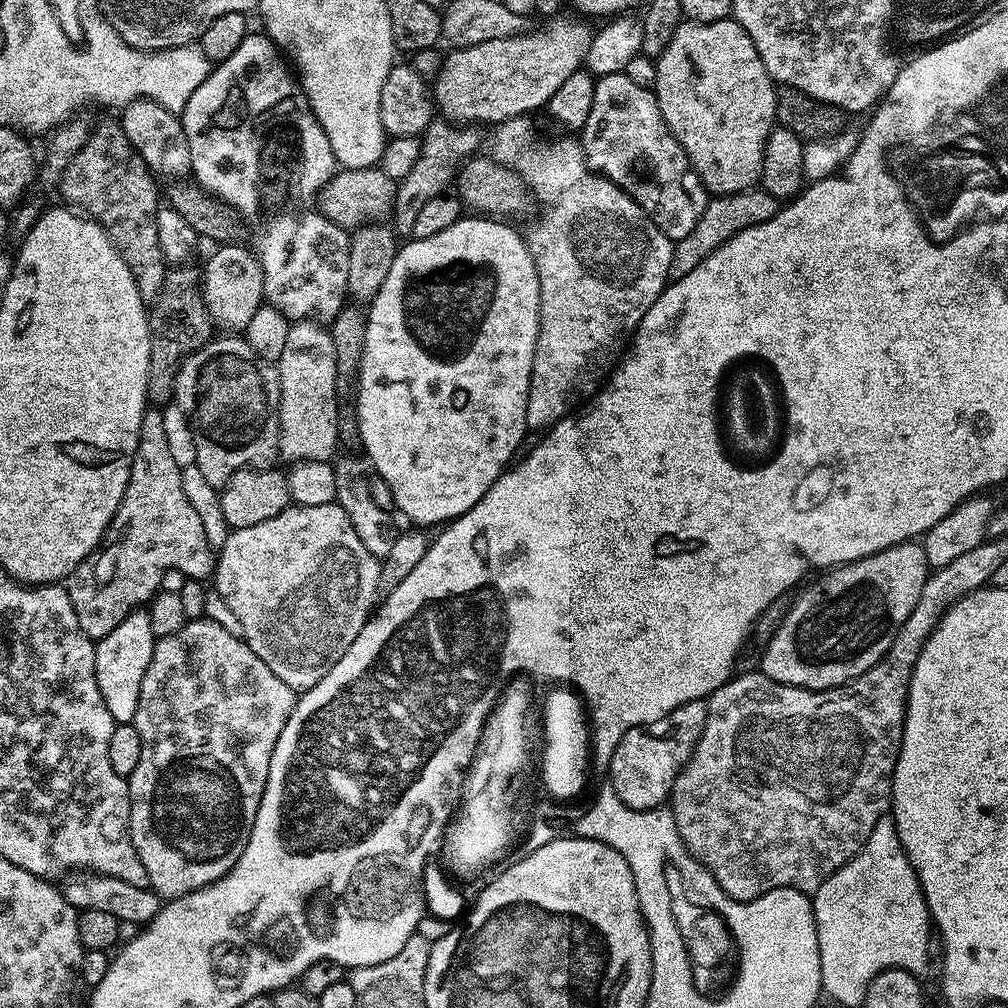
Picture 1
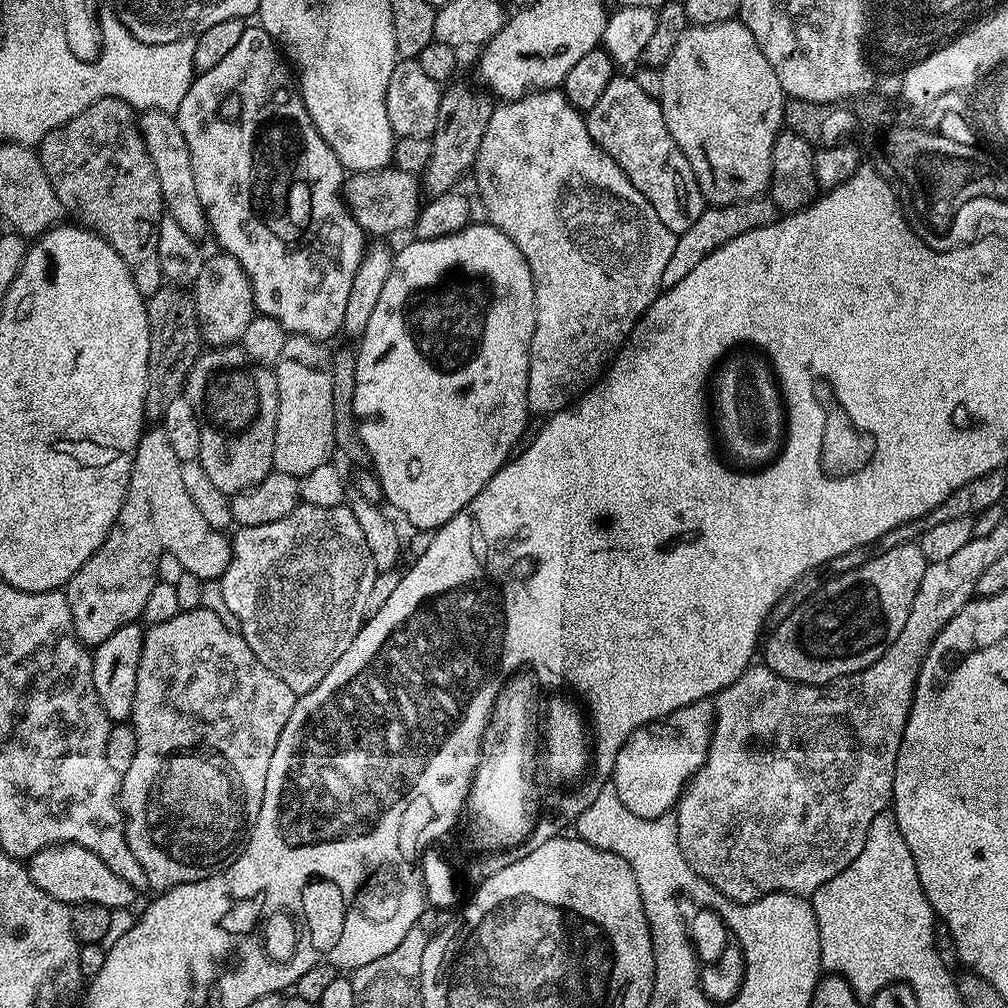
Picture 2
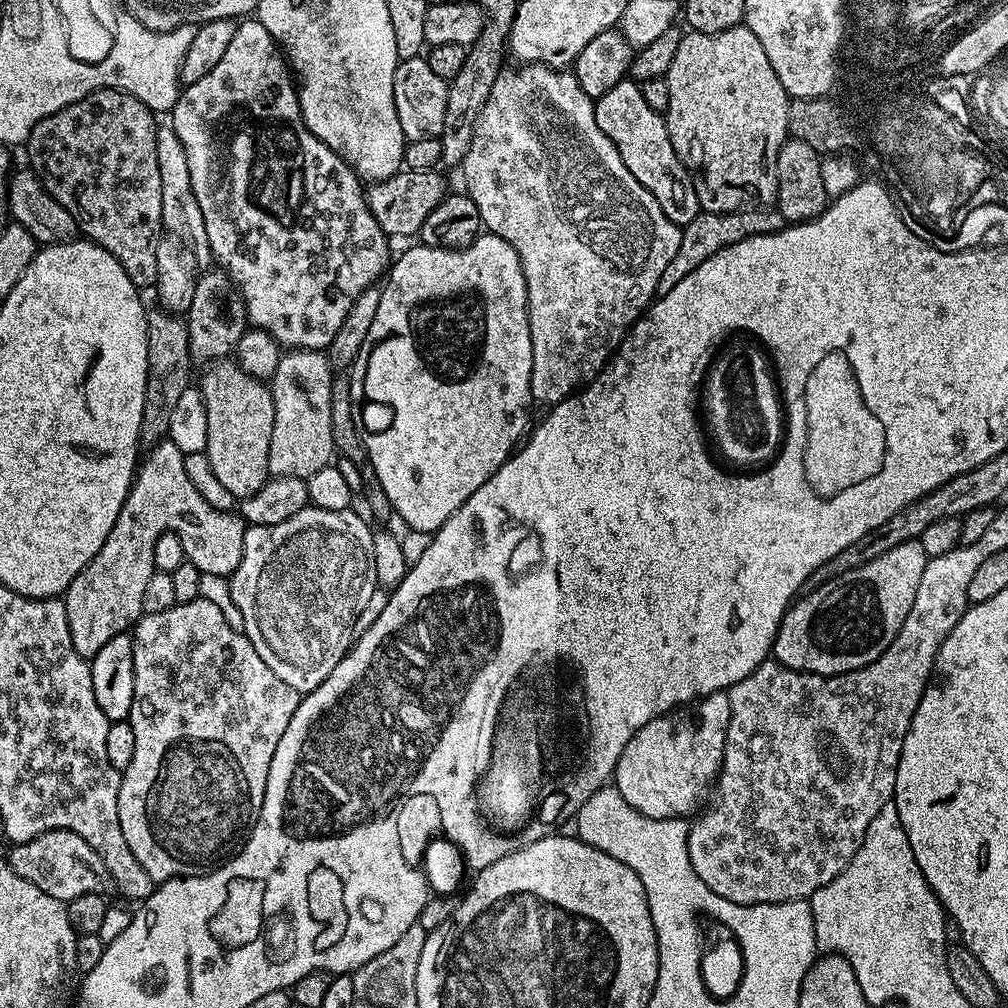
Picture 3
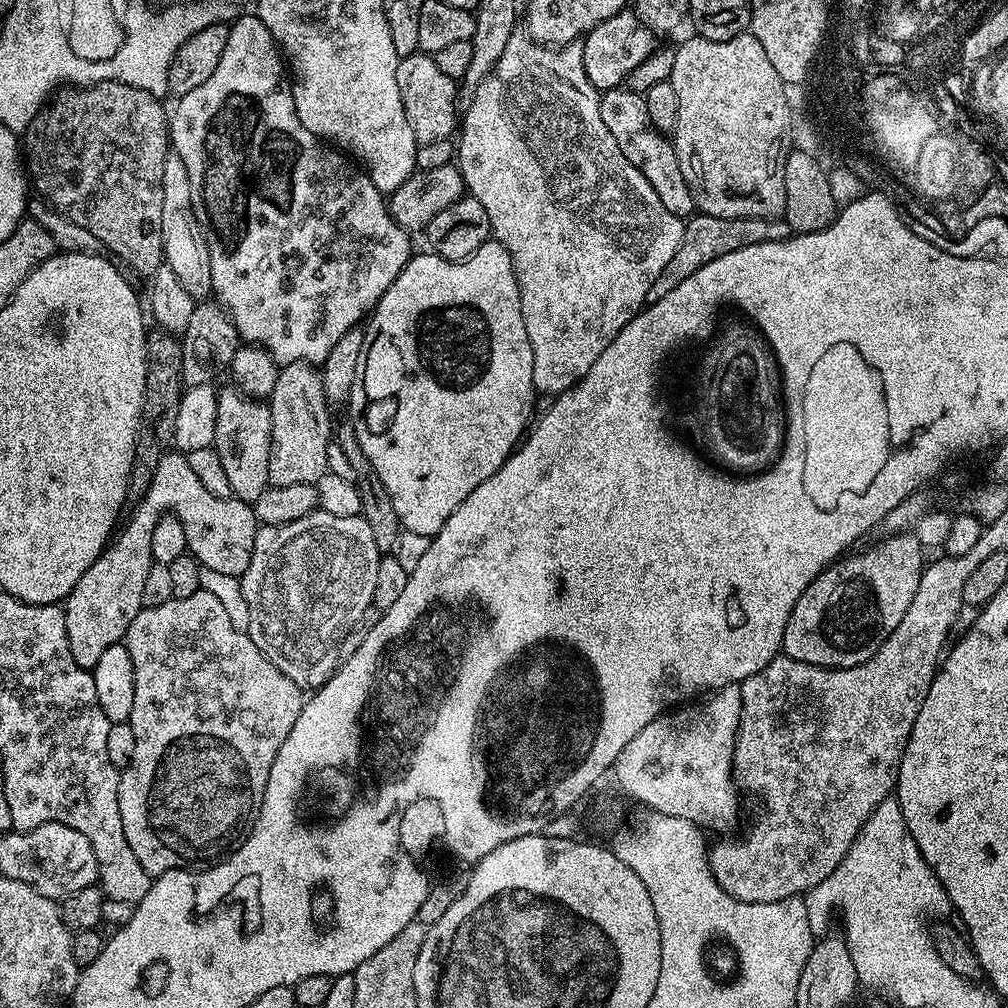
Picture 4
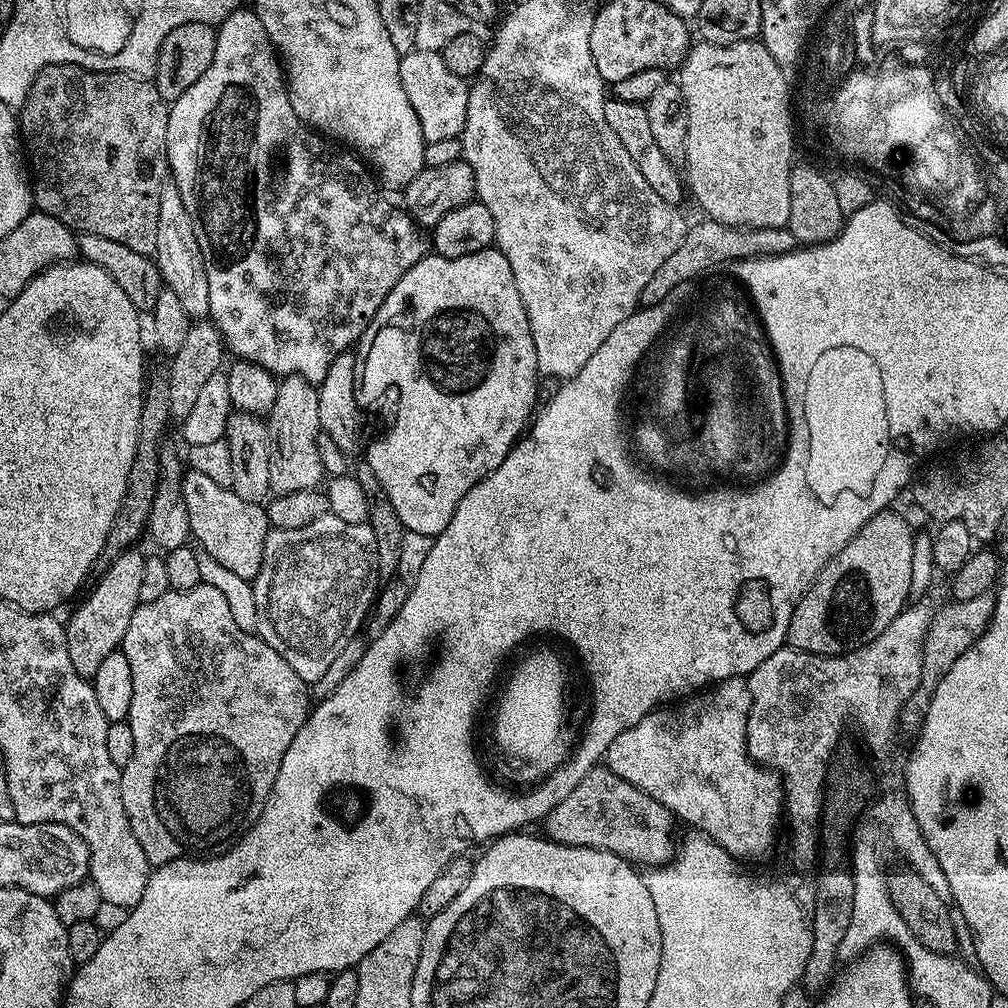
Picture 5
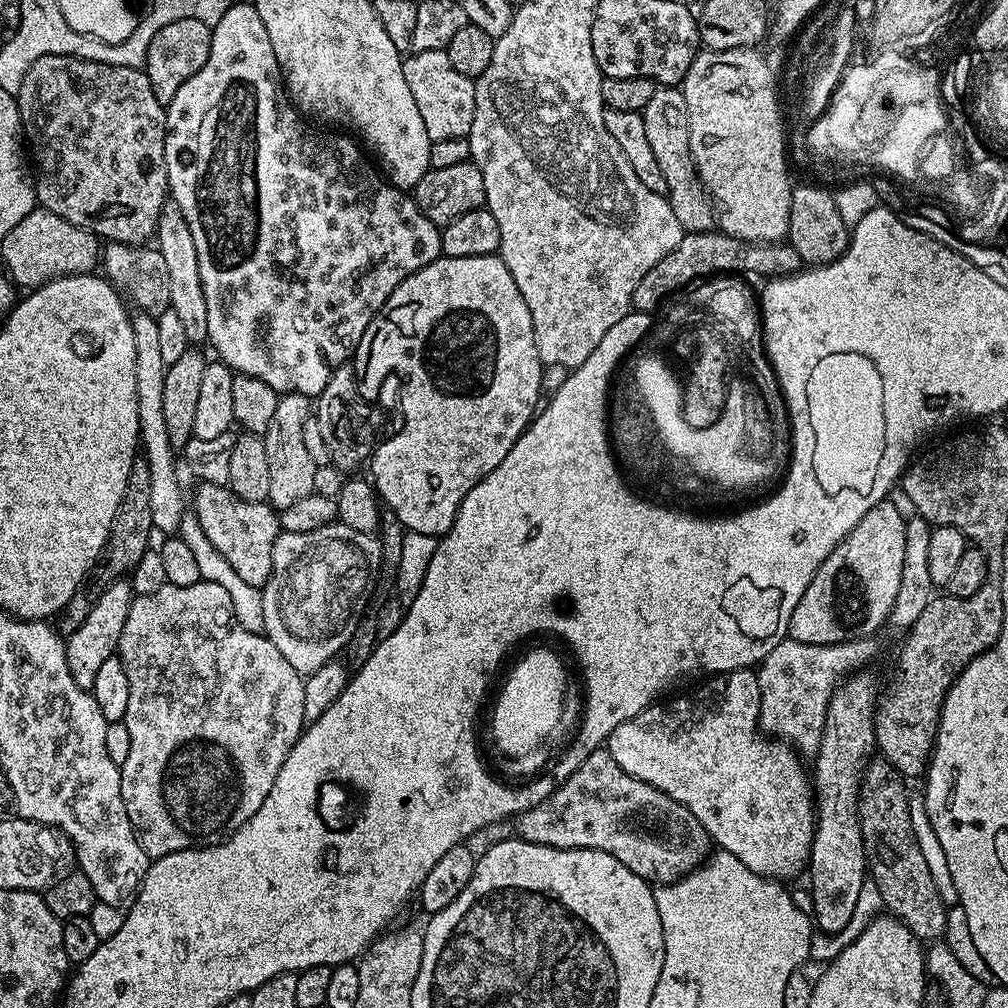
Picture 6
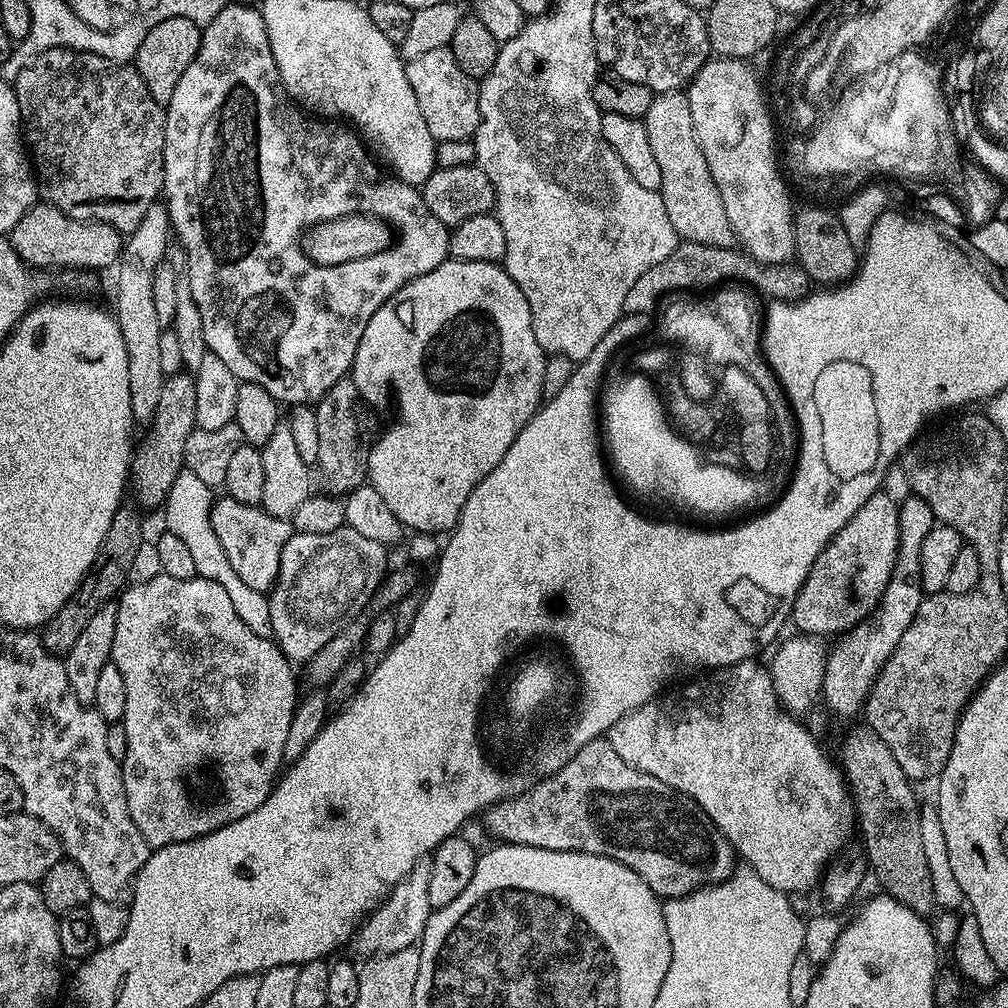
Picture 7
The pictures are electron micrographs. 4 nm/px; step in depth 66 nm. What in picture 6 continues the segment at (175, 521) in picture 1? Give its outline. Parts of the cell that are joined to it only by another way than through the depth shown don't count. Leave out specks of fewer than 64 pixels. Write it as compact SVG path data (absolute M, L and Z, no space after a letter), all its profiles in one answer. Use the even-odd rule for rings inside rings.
M201 483L199 487L196 492L196 508L194 508L198 526L202 526L202 531L206 533L206 538L210 538L218 554L222 554L226 562L234 566L234 571L238 574L238 578L242 578L242 582L263 589L270 578L274 542L282 531L277 509L267 502L246 502L246 498L238 498L238 494L234 494L231 488L222 484ZM127 579L116 580L100 595L98 602L94 602L94 610L86 617L86 622L78 626L67 637L66 666L70 666L70 678L78 682L78 686L92 689L98 679L98 669L106 662L106 658L117 655L122 638L122 626L126 626L126 614L134 599L132 585Z

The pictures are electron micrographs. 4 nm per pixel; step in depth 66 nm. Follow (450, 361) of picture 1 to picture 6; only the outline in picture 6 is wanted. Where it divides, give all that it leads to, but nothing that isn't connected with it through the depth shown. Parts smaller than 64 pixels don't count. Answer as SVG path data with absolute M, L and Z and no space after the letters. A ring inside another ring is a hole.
M441 255L440 259L430 262L430 266L410 274L410 278L406 278L396 287L394 294L390 294L390 298L381 306L379 314L372 319L370 326L366 326L362 334L360 345L354 353L354 367L358 390L362 398L367 400L377 399L376 395L379 394L384 379L391 372L400 379L400 412L404 415L404 425L392 437L389 435L381 439L370 457L373 476L371 479L374 481L379 499L386 505L387 511L393 512L404 523L407 531L439 538L452 528L466 494L470 494L470 490L474 490L474 486L478 486L478 482L482 482L482 478L486 478L486 474L490 474L490 470L494 470L498 462L502 462L502 458L510 454L514 442L518 442L518 438L532 423L541 403L539 383L542 382L545 365L540 363L538 346L534 346L534 322L530 318L526 298L522 298L522 290L518 290L514 278L510 278L506 262L502 262L499 255L478 258L450 258Z

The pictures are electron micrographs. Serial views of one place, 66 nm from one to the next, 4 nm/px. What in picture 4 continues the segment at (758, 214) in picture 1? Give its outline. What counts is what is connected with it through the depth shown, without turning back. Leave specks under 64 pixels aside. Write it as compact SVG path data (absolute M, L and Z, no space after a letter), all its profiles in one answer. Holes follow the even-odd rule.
M696 214L685 223L682 234L682 246L674 250L674 258L666 262L662 274L654 278L654 286L650 286L648 304L658 302L658 298L666 298L678 282L690 278L694 270L702 270L706 262L714 262L714 258L722 258L722 254L730 254L730 250L742 250L742 246L758 246L758 242L778 242L789 240L793 236L790 227L783 218L714 218Z

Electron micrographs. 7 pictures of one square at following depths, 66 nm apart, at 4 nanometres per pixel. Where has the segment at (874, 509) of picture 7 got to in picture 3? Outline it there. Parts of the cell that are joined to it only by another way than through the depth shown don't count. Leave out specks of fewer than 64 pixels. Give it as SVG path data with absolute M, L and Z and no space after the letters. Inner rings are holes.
M920 540L902 542L902 546L886 550L882 558L811 589L804 594L808 596L801 595L780 622L771 650L776 663L795 672L837 676L877 660L902 630L929 559Z

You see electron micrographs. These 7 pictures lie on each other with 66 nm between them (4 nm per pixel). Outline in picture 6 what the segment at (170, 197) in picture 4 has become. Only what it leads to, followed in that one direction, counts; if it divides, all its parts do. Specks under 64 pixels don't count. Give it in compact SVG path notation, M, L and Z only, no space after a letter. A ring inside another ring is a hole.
M165 203L156 223L154 244L160 250L166 262L167 277L170 278L170 311L178 314L179 321L186 333L189 345L200 346L208 339L206 330L206 296L202 294L202 276L198 274L198 250L194 250L194 238L190 235L190 226L182 218L178 206Z

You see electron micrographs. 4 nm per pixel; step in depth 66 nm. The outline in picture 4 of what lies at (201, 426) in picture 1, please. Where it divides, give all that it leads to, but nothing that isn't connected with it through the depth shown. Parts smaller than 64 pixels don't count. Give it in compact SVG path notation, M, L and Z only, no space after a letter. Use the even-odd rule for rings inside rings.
M235 386L221 387L218 398L218 420L214 422L214 445L218 458L222 458L222 470L230 482L233 497L254 502L266 489L270 466L270 442L272 441L272 409L263 400L254 400Z

